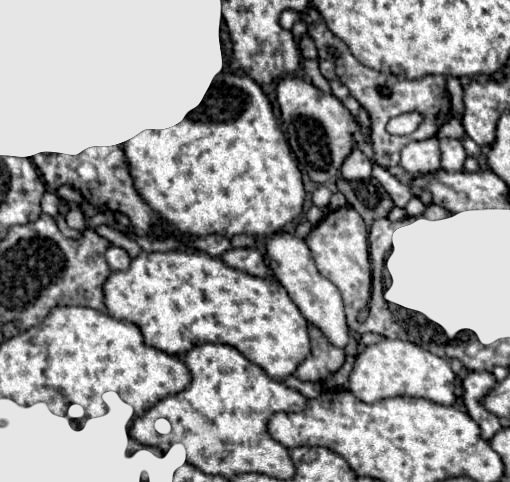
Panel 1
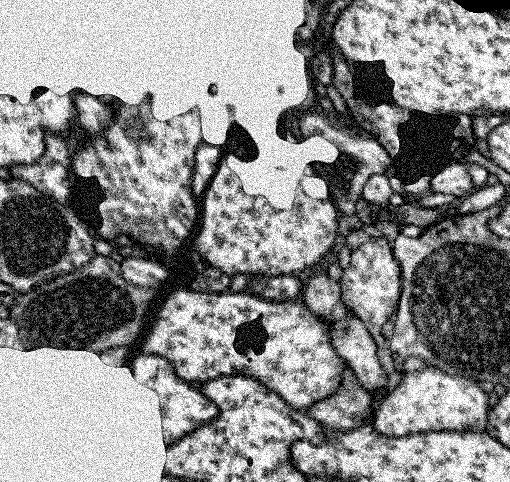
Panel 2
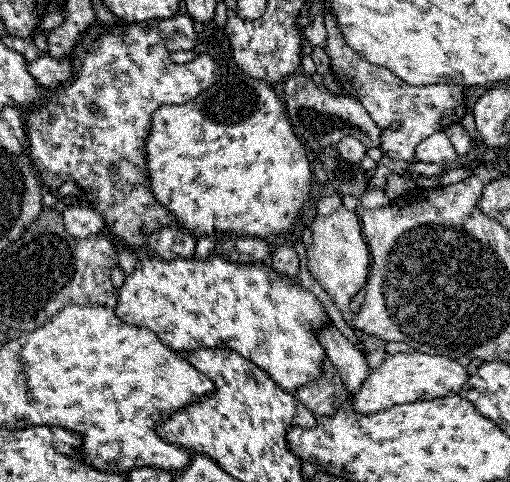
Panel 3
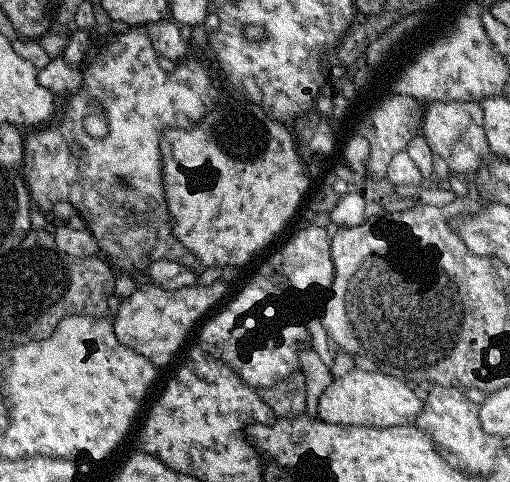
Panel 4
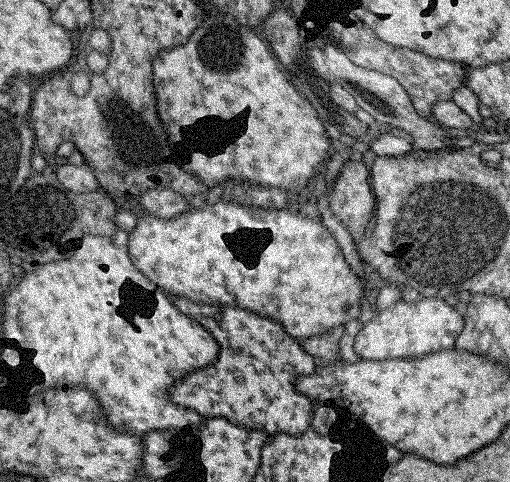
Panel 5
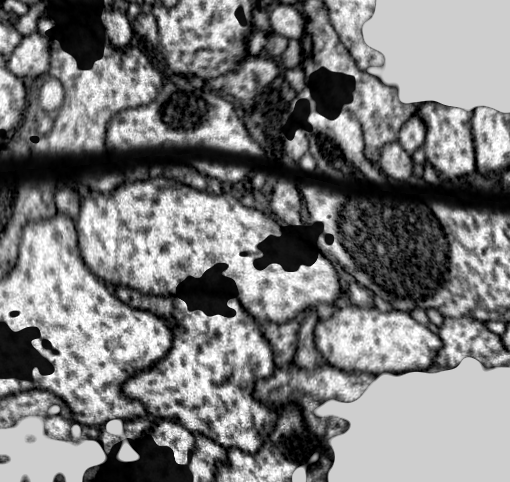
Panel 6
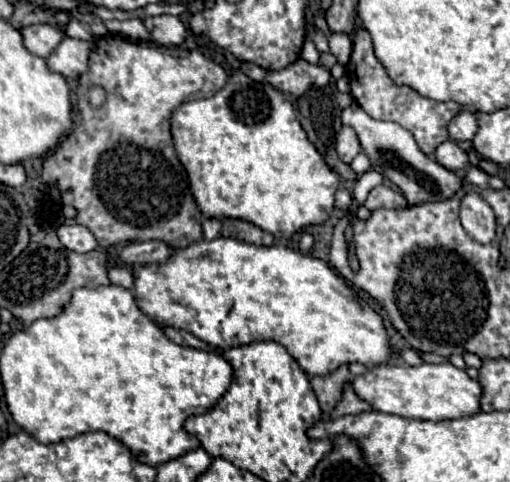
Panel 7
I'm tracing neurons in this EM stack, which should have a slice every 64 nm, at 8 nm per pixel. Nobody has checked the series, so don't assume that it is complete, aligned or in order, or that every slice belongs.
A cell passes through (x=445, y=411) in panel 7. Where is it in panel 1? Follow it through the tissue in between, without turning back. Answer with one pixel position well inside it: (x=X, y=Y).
(x=392, y=368)

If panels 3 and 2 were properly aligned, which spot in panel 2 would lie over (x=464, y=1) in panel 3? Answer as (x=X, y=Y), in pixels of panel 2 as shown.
(x=465, y=40)

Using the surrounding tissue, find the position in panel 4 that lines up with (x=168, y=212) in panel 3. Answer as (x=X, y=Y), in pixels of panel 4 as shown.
(x=179, y=245)

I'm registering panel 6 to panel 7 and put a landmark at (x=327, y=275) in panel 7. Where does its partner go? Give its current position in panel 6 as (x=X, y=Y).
(x=275, y=222)

